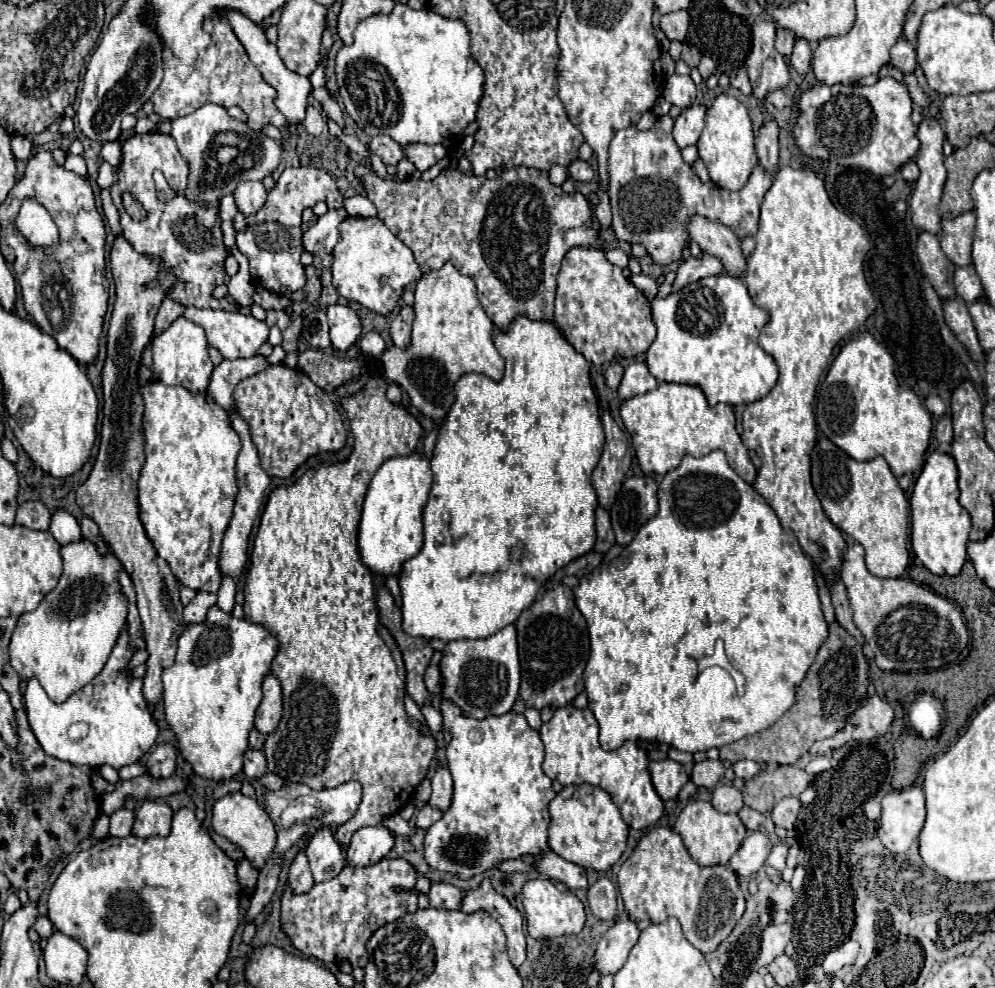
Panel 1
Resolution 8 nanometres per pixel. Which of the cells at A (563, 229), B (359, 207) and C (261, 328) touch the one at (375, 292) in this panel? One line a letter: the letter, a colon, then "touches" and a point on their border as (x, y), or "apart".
A: touches (401, 242)
B: touches (362, 217)
C: apart

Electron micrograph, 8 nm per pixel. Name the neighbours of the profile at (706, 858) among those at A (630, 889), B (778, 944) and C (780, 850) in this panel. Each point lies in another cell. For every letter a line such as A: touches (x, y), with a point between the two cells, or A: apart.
A: touches (691, 856)
B: apart
C: apart

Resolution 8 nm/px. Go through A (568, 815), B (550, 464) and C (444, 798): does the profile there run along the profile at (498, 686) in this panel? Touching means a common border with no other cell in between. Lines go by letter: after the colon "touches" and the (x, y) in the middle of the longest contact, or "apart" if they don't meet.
A: apart
B: touches (481, 638)
C: apart

